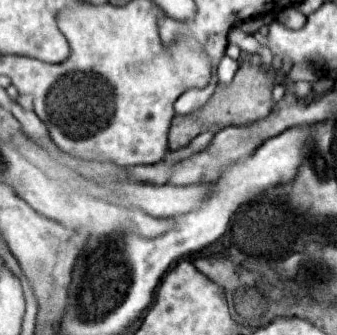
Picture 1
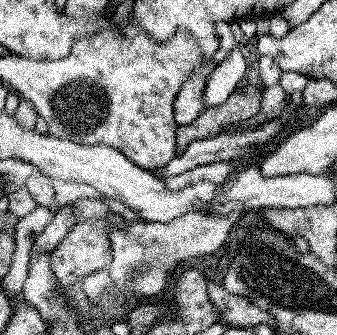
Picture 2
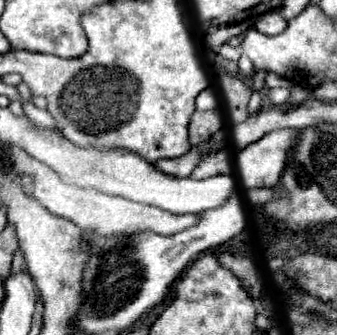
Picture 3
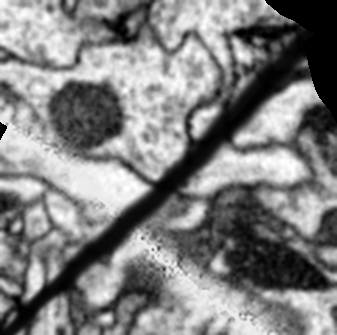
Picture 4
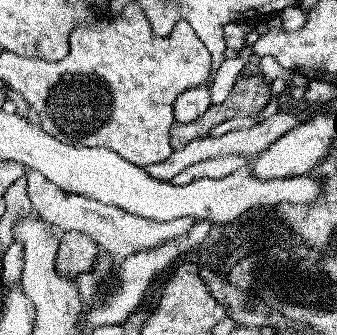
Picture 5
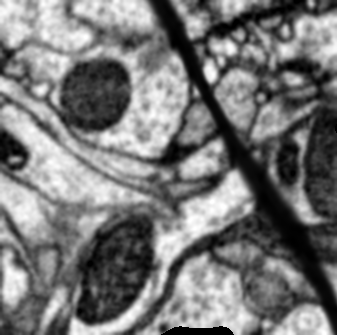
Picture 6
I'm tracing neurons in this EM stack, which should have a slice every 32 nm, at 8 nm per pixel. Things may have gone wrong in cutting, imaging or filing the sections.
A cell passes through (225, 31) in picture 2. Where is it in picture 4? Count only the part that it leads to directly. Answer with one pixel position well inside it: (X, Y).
(242, 47)

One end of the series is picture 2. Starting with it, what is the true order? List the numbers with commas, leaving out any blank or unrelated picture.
2, 4, 5, 3, 1, 6

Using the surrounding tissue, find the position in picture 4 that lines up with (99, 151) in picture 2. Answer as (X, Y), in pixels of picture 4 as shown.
(107, 163)

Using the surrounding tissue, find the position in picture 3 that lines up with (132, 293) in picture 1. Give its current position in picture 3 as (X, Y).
(146, 289)

